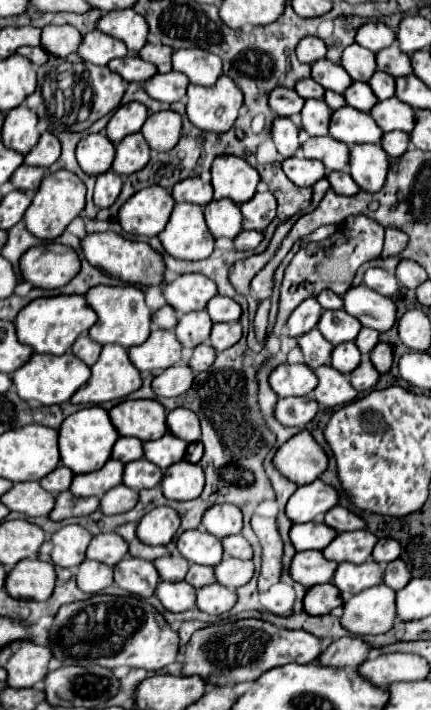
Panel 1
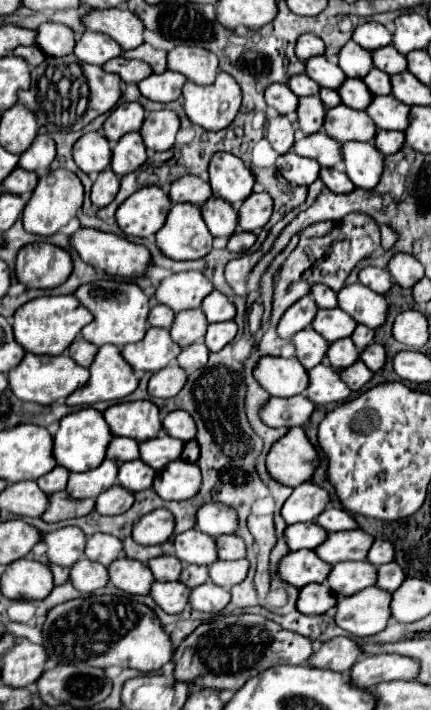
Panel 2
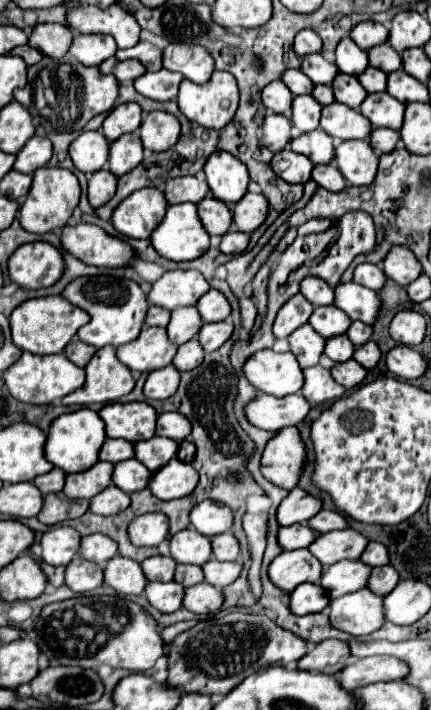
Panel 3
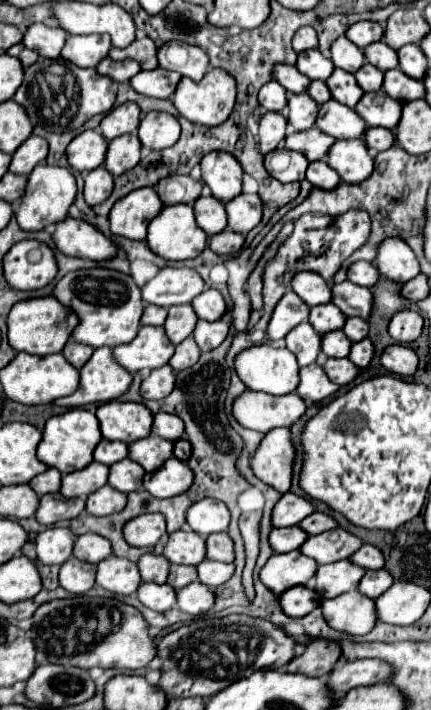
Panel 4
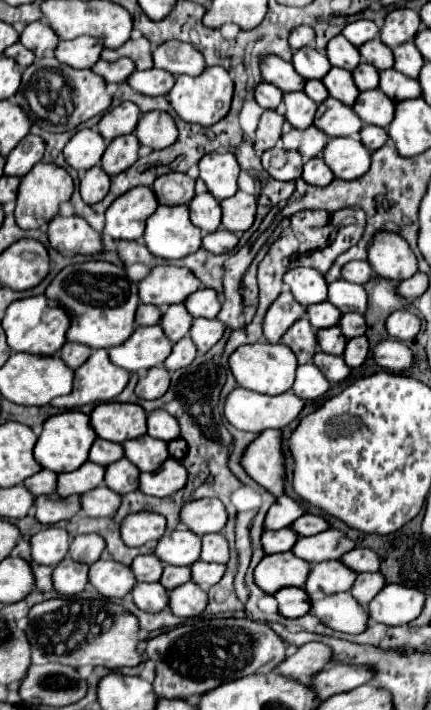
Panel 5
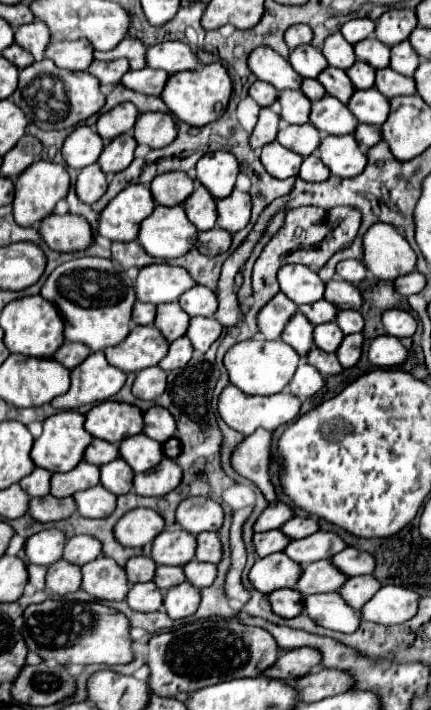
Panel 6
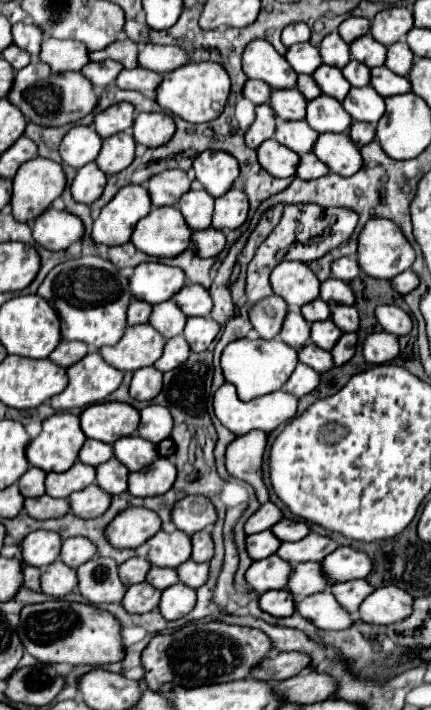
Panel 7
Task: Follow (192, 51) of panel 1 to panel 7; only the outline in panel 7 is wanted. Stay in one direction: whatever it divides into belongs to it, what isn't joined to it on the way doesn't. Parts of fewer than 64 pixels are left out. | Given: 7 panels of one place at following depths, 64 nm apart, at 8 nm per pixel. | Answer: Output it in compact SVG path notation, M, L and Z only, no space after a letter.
M140 44L138 62L142 68L154 72L172 72L190 62L190 56L180 46L154 46L154 44Z

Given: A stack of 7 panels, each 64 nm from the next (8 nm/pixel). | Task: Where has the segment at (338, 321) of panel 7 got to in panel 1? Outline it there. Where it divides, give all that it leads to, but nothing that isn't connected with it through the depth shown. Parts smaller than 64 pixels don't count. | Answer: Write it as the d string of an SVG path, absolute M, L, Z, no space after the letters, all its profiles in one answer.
M362 328L362 332L356 338L356 346L362 352L362 358L370 358L370 352L374 350L374 346L378 344L378 332L372 328Z

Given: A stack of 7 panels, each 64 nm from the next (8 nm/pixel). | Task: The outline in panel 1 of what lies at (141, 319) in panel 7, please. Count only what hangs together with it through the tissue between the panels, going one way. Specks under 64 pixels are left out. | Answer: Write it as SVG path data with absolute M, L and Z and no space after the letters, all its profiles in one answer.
M164 306L158 312L154 312L152 324L156 328L162 328L162 330L172 330L178 324L178 314L176 314L176 310L172 306Z

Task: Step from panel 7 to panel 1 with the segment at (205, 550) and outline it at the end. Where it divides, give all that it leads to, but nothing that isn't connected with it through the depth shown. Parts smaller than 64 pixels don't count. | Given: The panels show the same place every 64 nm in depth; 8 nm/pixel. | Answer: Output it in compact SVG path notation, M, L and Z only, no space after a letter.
M234 534L234 536L226 536L222 540L224 544L224 552L228 556L234 556L234 558L240 558L240 560L252 560L252 546L246 542L246 538L242 534Z

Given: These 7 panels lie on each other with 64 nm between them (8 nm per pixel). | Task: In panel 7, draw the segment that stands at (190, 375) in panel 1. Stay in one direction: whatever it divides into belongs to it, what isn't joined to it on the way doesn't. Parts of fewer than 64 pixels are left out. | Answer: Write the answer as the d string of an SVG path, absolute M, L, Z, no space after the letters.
M148 366L134 372L130 384L130 396L136 400L152 400L162 390L162 372Z

